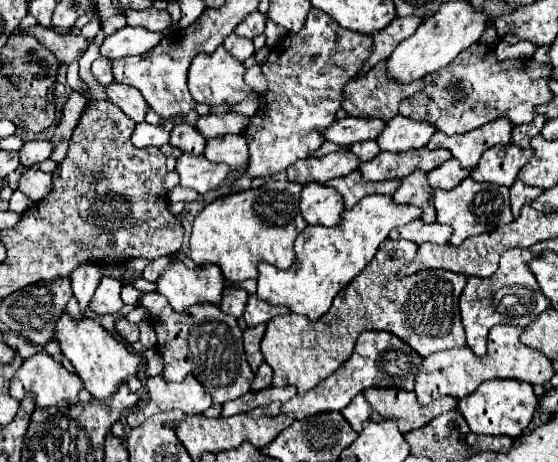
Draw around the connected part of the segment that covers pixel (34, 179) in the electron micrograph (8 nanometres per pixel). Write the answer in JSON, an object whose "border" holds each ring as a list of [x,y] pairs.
{"border":[[[25,169],[21,179],[19,179],[19,189],[31,199],[31,201],[41,201],[49,195],[51,191],[51,175],[37,171],[37,169]]]}

